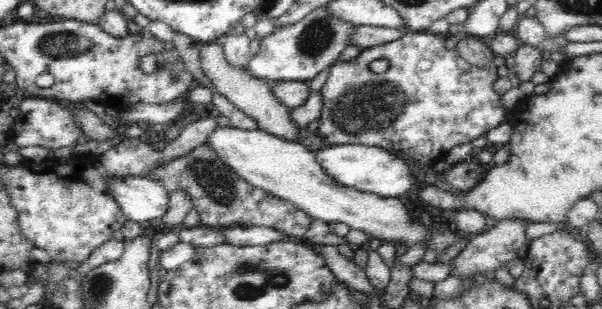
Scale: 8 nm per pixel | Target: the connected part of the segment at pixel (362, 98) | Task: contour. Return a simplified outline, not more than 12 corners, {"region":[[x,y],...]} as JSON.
{"region":[[447,37],[335,62],[329,145],[429,160],[511,121]]}

